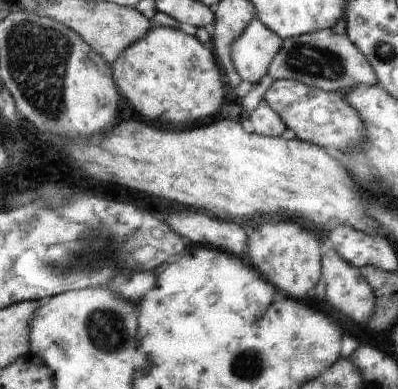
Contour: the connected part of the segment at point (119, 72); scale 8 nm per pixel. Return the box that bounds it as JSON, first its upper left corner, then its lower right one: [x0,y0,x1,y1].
[112,26,225,126]

